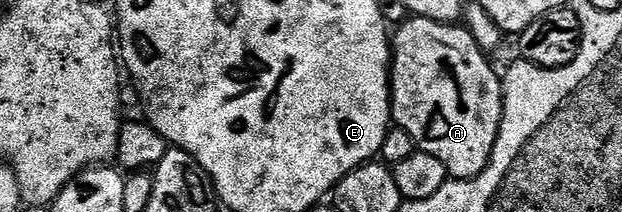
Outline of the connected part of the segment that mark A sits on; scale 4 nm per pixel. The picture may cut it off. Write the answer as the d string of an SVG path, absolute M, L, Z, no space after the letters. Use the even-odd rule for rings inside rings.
M411 16L394 29L391 40L391 118L409 130L416 149L433 154L445 166L448 177L473 180L491 160L503 117L503 82L491 69L488 53L477 46L473 34L459 24L442 24Z

